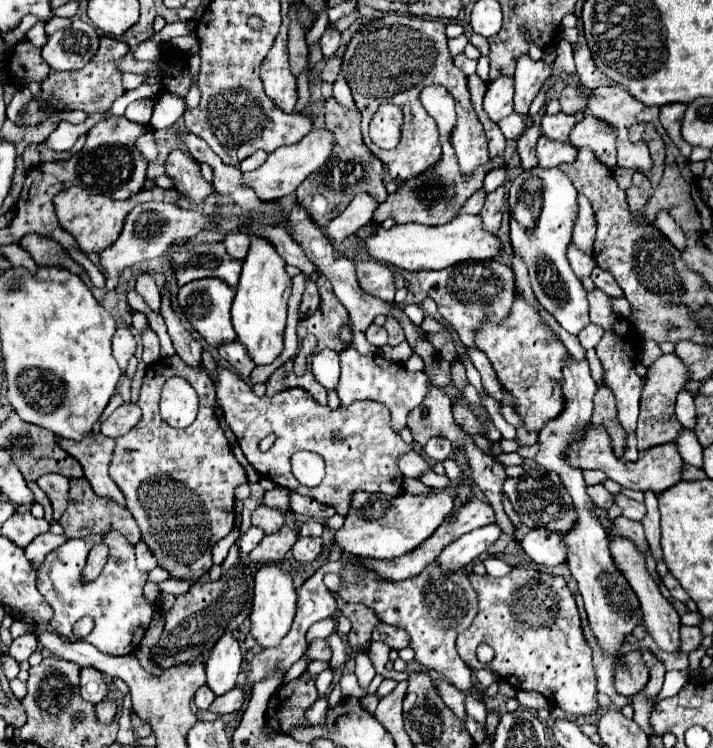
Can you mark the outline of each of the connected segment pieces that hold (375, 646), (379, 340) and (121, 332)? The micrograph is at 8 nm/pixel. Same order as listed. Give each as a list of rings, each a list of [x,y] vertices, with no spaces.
[[[372,641],[370,643],[370,649],[368,649],[368,657],[376,669],[376,673],[382,675],[384,678],[396,679],[397,682],[408,680],[408,673],[396,672],[395,670],[387,670],[384,665],[388,661],[388,653],[390,653],[390,647],[388,645],[382,645],[382,643],[376,643]]]
[[[372,323],[372,325],[366,329],[366,339],[368,339],[374,347],[384,347],[384,345],[388,343],[388,333],[386,333],[384,327]]]
[[[118,327],[112,337],[112,353],[114,353],[114,359],[118,361],[122,371],[126,371],[128,359],[134,355],[134,351],[136,351],[136,341],[134,341],[132,333],[128,329]]]

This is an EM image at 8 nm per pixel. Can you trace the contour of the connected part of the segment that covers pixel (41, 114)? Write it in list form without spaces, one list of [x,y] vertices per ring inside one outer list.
[[[100,37],[100,47],[96,51],[96,55],[90,59],[90,63],[80,69],[80,71],[68,71],[68,73],[60,73],[60,71],[52,71],[46,81],[42,83],[42,99],[46,103],[44,109],[38,107],[38,103],[32,99],[30,109],[26,109],[26,125],[38,125],[46,119],[46,111],[64,111],[64,107],[68,109],[82,109],[88,115],[92,113],[104,113],[106,109],[112,107],[114,99],[120,97],[124,93],[122,89],[122,81],[120,81],[120,69],[118,63],[120,59],[130,51],[130,47],[114,37]]]

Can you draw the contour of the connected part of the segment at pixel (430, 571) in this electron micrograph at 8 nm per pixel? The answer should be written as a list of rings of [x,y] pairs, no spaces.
[[[430,563],[418,577],[406,579],[406,581],[376,581],[370,583],[370,587],[364,587],[364,577],[360,577],[360,571],[344,569],[339,575],[329,573],[326,575],[326,585],[334,589],[334,593],[346,603],[364,603],[366,607],[374,609],[382,623],[396,625],[404,629],[410,635],[410,647],[416,653],[416,661],[426,665],[428,669],[440,671],[448,681],[464,693],[464,705],[468,717],[478,721],[482,727],[486,725],[486,705],[482,691],[472,683],[472,671],[470,667],[458,657],[454,641],[466,625],[474,619],[474,613],[478,613],[478,599],[474,589],[470,587],[466,571],[454,571],[454,573],[442,573],[434,563]]]

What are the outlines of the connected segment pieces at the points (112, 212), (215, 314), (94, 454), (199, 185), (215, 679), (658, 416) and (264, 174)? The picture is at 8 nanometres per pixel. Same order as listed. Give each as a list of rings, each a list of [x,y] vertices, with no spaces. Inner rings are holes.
[[[70,187],[68,191],[56,195],[54,205],[56,205],[56,215],[58,215],[60,225],[78,241],[80,249],[90,255],[90,253],[102,253],[102,249],[106,249],[108,245],[114,245],[114,241],[122,233],[126,215],[136,205],[142,205],[146,201],[178,203],[180,199],[182,199],[182,195],[176,189],[158,189],[158,187],[156,189],[142,189],[124,201],[114,201],[110,197],[104,197],[104,195],[92,195],[92,193],[84,191],[82,187]]]
[[[206,279],[206,281],[192,281],[190,285],[180,287],[176,299],[178,299],[178,305],[182,307],[186,319],[188,319],[190,325],[202,335],[202,339],[204,339],[210,347],[218,347],[218,345],[222,345],[222,343],[232,343],[232,341],[236,341],[236,333],[234,333],[234,327],[232,327],[232,323],[230,323],[232,297],[234,297],[234,289],[230,289],[224,281]]]
[[[88,433],[82,441],[58,439],[62,449],[76,457],[84,469],[84,477],[90,481],[98,497],[106,497],[124,507],[124,495],[118,485],[108,475],[108,465],[114,453],[114,439],[104,437],[102,433]]]
[[[170,151],[166,159],[166,175],[170,175],[176,181],[176,189],[194,203],[202,203],[214,193],[214,185],[208,183],[200,173],[200,163],[186,151]]]
[[[224,633],[212,647],[206,661],[206,685],[214,691],[214,695],[224,695],[236,685],[240,665],[240,643],[232,633]]]
[[[674,353],[658,357],[648,367],[648,373],[644,377],[642,397],[640,397],[640,417],[638,417],[638,429],[636,429],[638,451],[640,453],[650,449],[650,447],[656,447],[656,445],[662,445],[662,443],[670,443],[670,441],[676,439],[676,435],[682,429],[682,425],[678,423],[678,419],[674,415],[674,401],[676,401],[678,391],[686,385],[688,379],[690,377],[686,373],[686,367],[682,365],[682,361]]]
[[[314,129],[310,131],[300,143],[296,145],[288,145],[288,147],[280,147],[276,151],[272,151],[266,159],[266,163],[262,167],[258,167],[256,171],[244,173],[246,177],[246,185],[250,185],[258,197],[262,197],[264,201],[276,201],[282,199],[284,195],[290,195],[296,191],[296,187],[314,171],[318,171],[332,155],[334,149],[334,135],[328,129]]]

